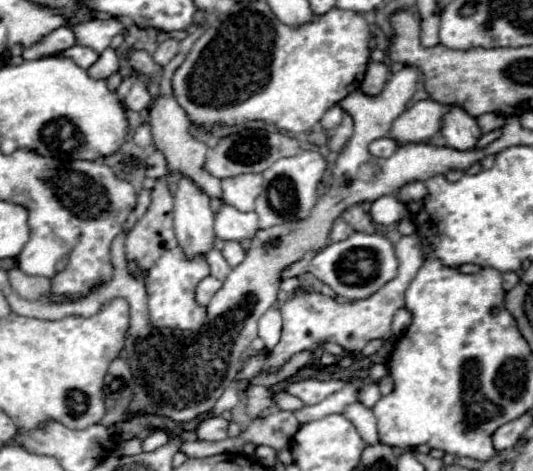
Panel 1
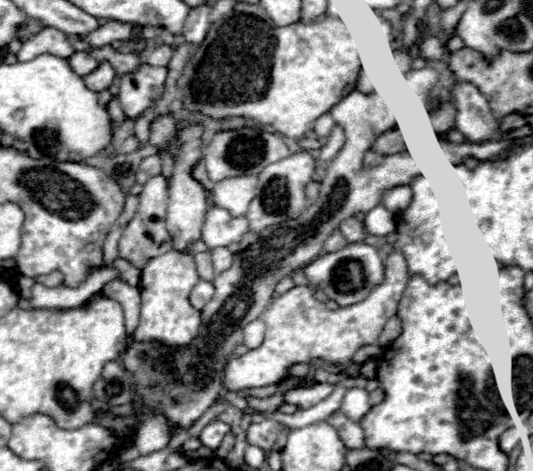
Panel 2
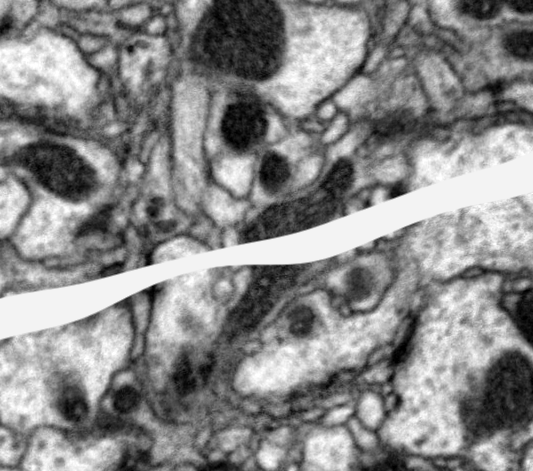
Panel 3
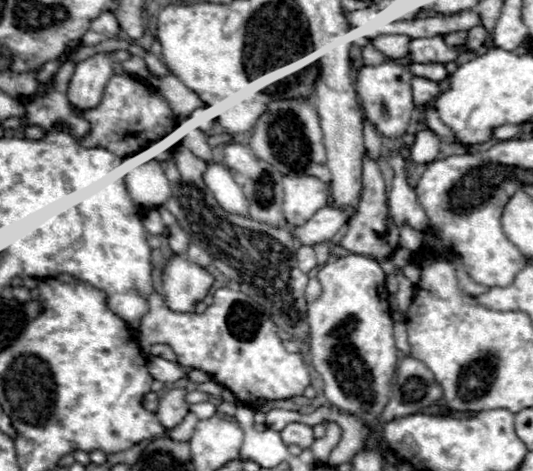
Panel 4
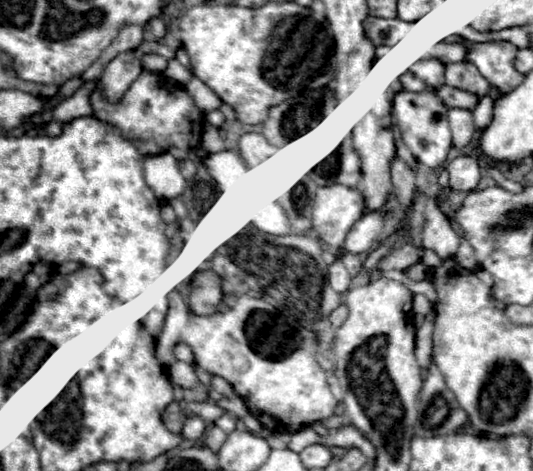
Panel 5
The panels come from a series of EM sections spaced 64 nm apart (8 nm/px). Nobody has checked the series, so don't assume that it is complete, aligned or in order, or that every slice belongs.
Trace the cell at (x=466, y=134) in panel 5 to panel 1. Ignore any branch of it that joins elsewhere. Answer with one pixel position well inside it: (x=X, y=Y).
(x=109, y=63)

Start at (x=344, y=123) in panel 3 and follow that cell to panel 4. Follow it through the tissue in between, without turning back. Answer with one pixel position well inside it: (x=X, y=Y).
(x=192, y=138)

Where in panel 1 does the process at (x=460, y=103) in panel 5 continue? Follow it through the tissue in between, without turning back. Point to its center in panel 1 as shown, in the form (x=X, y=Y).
(x=84, y=57)

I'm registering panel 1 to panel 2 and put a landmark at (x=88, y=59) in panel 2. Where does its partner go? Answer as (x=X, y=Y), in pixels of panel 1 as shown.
(x=94, y=54)

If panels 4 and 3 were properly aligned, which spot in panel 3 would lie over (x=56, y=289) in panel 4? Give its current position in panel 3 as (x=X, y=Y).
(x=484, y=281)

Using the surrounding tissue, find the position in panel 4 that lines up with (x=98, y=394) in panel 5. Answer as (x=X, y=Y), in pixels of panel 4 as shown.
(x=73, y=383)

